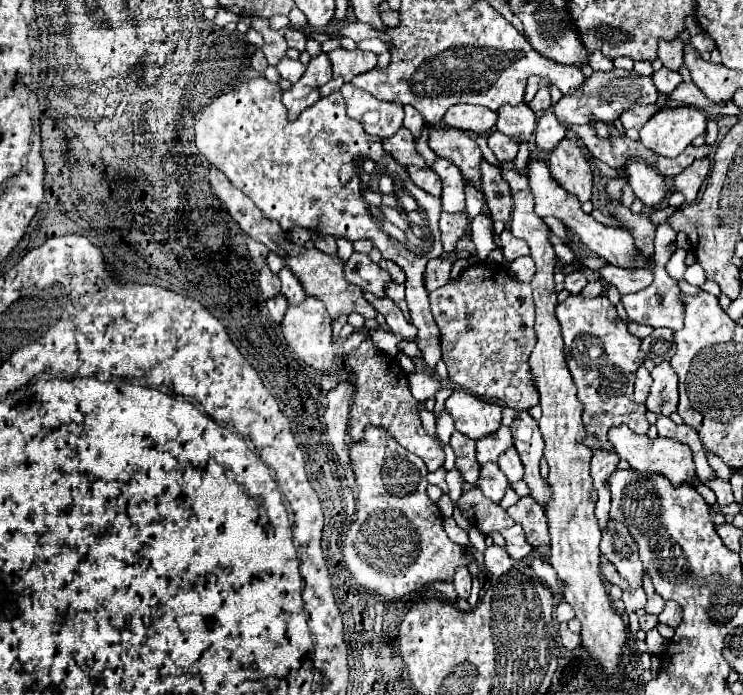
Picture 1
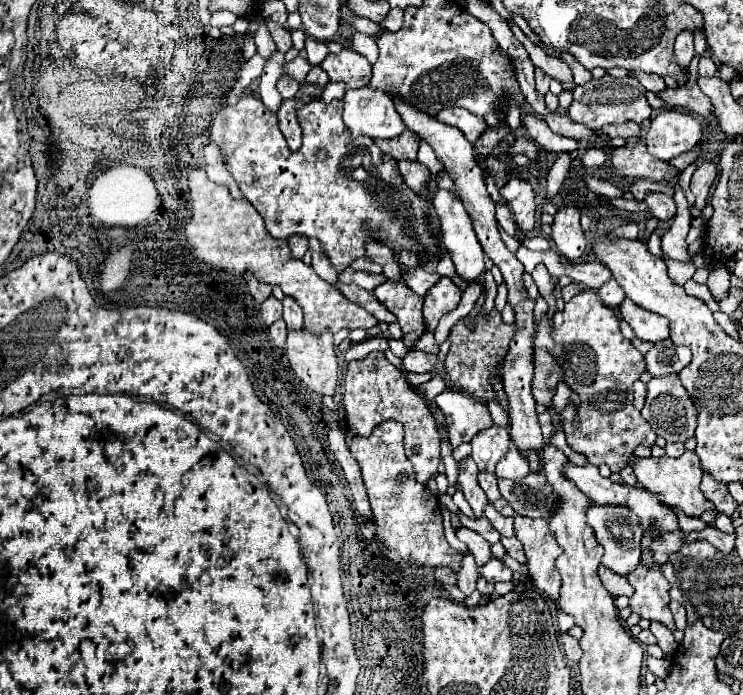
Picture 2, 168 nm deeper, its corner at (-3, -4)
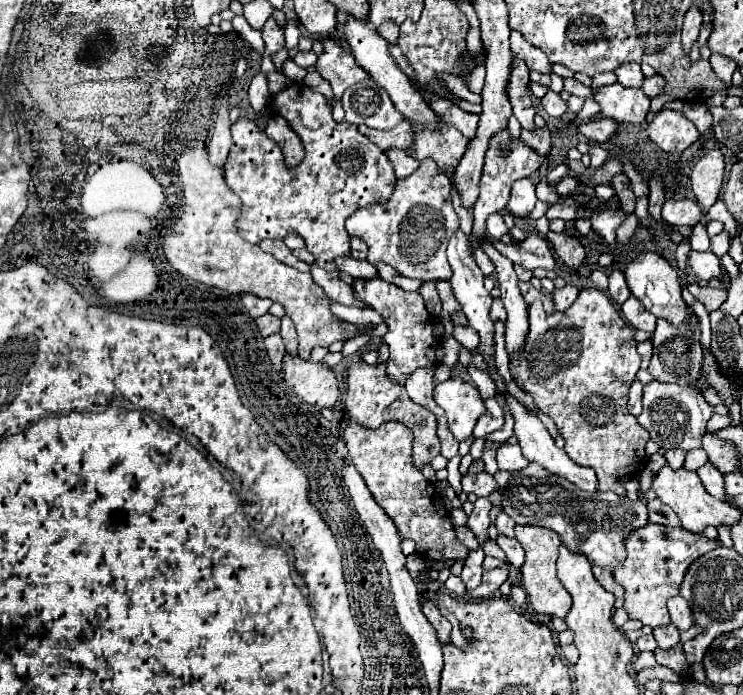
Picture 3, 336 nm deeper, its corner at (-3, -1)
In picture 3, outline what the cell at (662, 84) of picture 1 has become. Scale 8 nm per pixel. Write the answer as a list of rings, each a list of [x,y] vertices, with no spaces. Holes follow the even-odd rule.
[[[631,62],[631,64],[623,64],[615,70],[617,74],[617,82],[623,84],[623,86],[635,86],[635,88],[641,88],[645,76],[641,72],[641,64],[637,62]]]

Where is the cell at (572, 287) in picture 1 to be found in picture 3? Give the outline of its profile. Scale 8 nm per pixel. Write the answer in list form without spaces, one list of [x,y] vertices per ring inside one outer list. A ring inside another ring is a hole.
[[[567,284],[565,288],[561,288],[561,290],[553,290],[553,302],[555,302],[555,310],[565,310],[565,308],[569,308],[571,304],[573,304],[573,300],[577,298],[577,294],[579,294],[579,290],[575,288],[575,286],[571,286],[571,284]]]

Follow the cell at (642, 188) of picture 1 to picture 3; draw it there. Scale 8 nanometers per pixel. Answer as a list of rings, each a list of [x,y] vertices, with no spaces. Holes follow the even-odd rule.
[[[665,200],[661,216],[665,222],[677,226],[693,226],[701,220],[701,208],[693,200]]]

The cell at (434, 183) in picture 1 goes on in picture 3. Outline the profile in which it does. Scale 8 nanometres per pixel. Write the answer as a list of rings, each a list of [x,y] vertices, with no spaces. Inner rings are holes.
[[[391,148],[389,152],[385,152],[393,164],[393,170],[397,174],[397,178],[407,178],[409,174],[413,174],[419,166],[419,162],[409,156],[405,150],[399,150],[399,148]]]

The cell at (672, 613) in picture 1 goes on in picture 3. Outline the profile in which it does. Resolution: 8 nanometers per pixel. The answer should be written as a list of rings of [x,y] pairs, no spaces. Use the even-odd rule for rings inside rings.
[[[673,596],[669,602],[667,602],[667,608],[669,608],[669,614],[671,614],[671,624],[679,630],[689,630],[693,626],[693,616],[691,616],[691,608],[687,604],[685,598],[681,596]]]

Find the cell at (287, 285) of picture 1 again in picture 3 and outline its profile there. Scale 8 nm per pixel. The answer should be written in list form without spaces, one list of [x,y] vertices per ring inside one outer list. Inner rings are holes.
[[[285,314],[283,320],[281,320],[281,336],[283,336],[283,342],[285,342],[285,350],[287,352],[297,352],[297,332],[295,332],[295,324],[293,320]]]

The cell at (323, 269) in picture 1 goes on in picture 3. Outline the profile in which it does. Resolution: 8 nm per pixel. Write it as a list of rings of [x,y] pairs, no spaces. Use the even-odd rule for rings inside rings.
[[[193,148],[193,152],[181,156],[181,164],[177,164],[177,190],[167,192],[163,216],[155,216],[165,218],[165,226],[167,222],[171,226],[163,242],[163,252],[171,266],[187,278],[223,288],[229,294],[253,292],[281,302],[295,322],[301,358],[309,358],[317,346],[331,346],[337,340],[353,338],[357,334],[355,326],[341,322],[331,312],[329,296],[313,282],[309,272],[299,272],[279,262],[275,256],[265,254],[259,244],[251,244],[239,236],[235,222],[241,216],[241,200],[237,194],[229,194],[229,190],[223,170],[209,164],[207,148]]]

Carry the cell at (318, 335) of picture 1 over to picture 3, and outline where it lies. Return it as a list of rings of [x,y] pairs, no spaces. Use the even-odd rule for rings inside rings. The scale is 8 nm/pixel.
[[[285,354],[283,378],[307,404],[315,408],[333,406],[339,398],[337,378],[333,370],[323,362],[301,360],[301,356]]]

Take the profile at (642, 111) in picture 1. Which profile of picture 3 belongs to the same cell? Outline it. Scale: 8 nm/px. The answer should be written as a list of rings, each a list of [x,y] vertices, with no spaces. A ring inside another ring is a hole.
[[[595,118],[595,120],[589,120],[589,122],[583,122],[579,126],[581,134],[585,134],[589,140],[593,142],[609,142],[617,130],[619,130],[619,124],[615,120],[609,120],[609,118]]]

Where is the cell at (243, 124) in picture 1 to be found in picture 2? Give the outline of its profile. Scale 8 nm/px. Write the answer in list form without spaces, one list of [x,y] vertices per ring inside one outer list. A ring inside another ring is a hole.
[[[243,95],[237,105],[225,105],[225,107],[215,115],[213,127],[211,127],[211,131],[209,131],[209,139],[221,147],[221,153],[223,153],[223,159],[225,159],[225,165],[227,165],[229,173],[231,173],[231,175],[235,177],[235,181],[239,183],[239,189],[243,191],[245,199],[247,199],[247,201],[259,211],[259,215],[263,217],[267,233],[273,235],[275,239],[287,239],[287,237],[291,237],[291,235],[305,235],[305,237],[315,237],[315,239],[319,239],[319,243],[321,243],[325,255],[329,257],[329,261],[331,261],[331,265],[333,265],[333,269],[335,269],[337,273],[341,273],[341,271],[343,271],[349,263],[353,263],[355,259],[363,257],[363,255],[365,255],[365,243],[369,243],[369,241],[379,241],[379,243],[383,243],[383,245],[395,245],[395,247],[407,247],[407,249],[411,249],[413,253],[419,253],[419,255],[435,255],[439,241],[437,241],[437,237],[433,235],[433,231],[429,229],[429,223],[425,223],[425,209],[427,209],[425,203],[427,203],[427,201],[425,201],[423,197],[419,197],[415,191],[411,191],[411,189],[405,185],[403,177],[399,175],[397,161],[395,161],[393,157],[385,155],[383,151],[379,151],[379,147],[373,143],[371,137],[353,137],[351,131],[345,127],[341,115],[343,115],[343,103],[337,101],[337,99],[331,101],[331,103],[325,103],[325,101],[321,101],[321,99],[313,99],[313,101],[305,103],[305,105],[299,109],[299,113],[297,113],[299,125],[301,125],[301,129],[303,129],[303,145],[301,145],[299,151],[293,153],[293,151],[287,149],[285,137],[283,137],[281,131],[279,131],[277,115],[271,113],[271,111],[267,111],[265,105],[261,103],[261,99],[257,99],[257,97],[253,97],[253,95]]]

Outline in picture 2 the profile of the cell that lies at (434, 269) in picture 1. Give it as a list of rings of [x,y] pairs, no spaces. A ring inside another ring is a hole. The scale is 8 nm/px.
[[[401,269],[401,283],[411,287],[417,295],[425,295],[429,287],[433,287],[439,281],[439,275],[425,269]]]

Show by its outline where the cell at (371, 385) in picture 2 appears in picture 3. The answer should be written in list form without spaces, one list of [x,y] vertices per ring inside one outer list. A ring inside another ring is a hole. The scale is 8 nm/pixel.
[[[365,362],[351,364],[347,372],[347,396],[345,396],[345,410],[349,418],[361,426],[377,428],[381,422],[387,420],[399,420],[407,424],[413,432],[413,466],[421,470],[425,464],[429,464],[439,454],[439,436],[437,436],[437,418],[433,412],[423,408],[421,404],[415,404],[404,386],[393,382],[389,374],[385,372],[387,362],[381,362],[377,366],[369,366]]]

